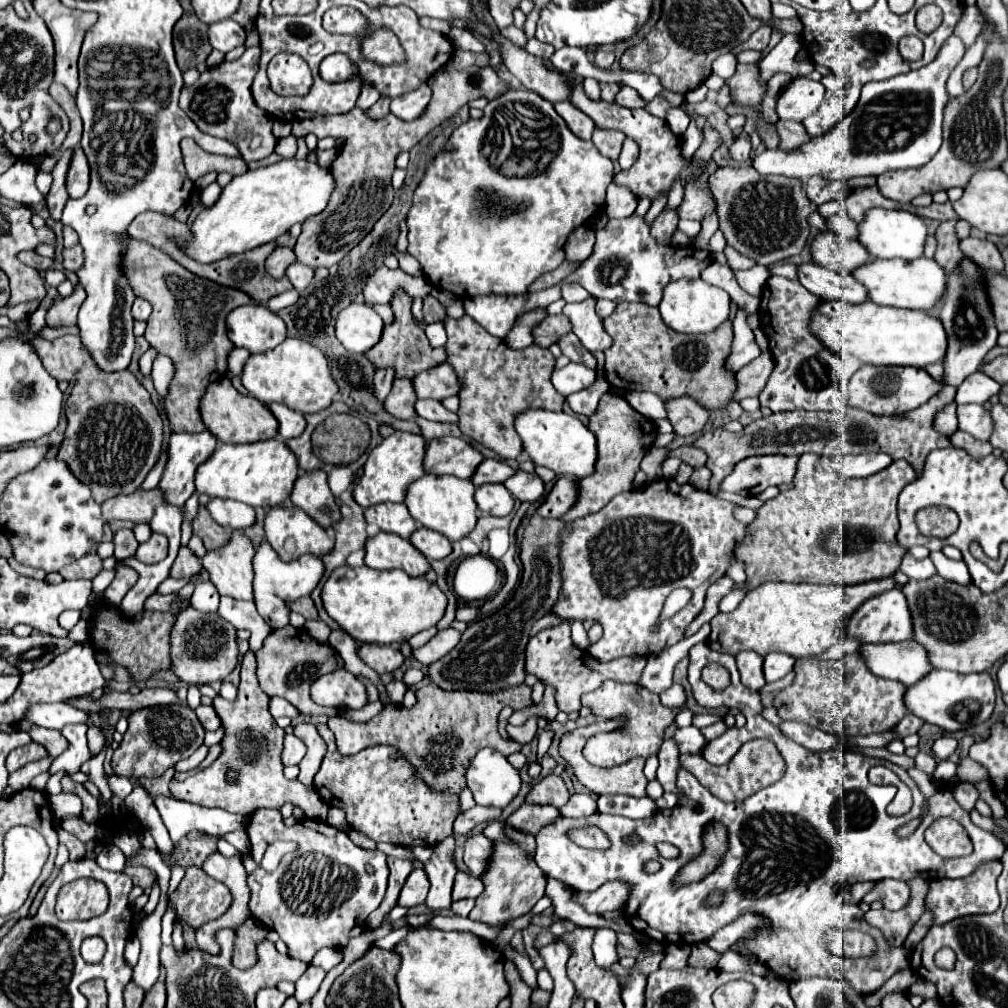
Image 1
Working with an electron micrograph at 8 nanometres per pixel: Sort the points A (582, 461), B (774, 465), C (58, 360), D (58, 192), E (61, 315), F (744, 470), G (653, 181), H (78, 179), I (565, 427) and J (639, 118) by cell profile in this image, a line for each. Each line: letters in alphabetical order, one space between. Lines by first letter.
A I
B F
C
D
E
G J
H

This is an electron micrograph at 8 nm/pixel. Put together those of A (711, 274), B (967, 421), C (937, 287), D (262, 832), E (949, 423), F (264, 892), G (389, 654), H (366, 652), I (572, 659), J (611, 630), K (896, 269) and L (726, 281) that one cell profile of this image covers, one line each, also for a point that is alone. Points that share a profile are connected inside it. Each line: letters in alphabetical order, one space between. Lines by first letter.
A L
B
C K
D F
E
G H
I
J

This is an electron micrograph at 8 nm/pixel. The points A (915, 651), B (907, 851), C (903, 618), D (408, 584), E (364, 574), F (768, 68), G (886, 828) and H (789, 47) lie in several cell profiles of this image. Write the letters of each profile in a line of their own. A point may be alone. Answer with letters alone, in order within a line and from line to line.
A
B G
C
D E
F H

